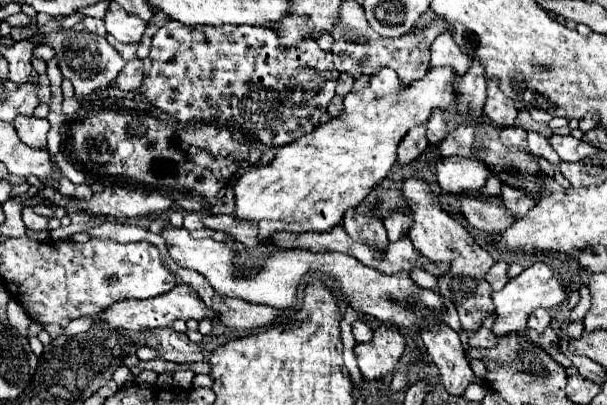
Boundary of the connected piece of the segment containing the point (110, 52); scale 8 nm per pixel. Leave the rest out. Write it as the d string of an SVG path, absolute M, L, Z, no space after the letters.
M69 29L69 31L61 31L61 33L49 33L49 35L45 35L43 43L51 45L55 49L55 57L59 61L59 69L61 69L63 77L73 83L77 97L89 95L93 89L113 83L117 73L125 67L125 61L107 43L107 39L103 39L99 35L93 35L93 33L85 31L85 29L83 31Z

